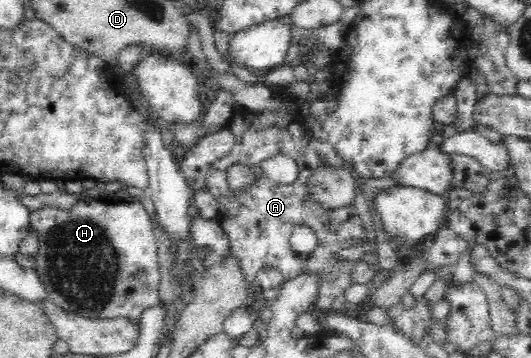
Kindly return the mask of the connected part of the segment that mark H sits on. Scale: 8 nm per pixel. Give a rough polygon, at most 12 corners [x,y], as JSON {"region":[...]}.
{"region":[[142,204],[31,211],[48,300],[84,318],[162,304]]}

